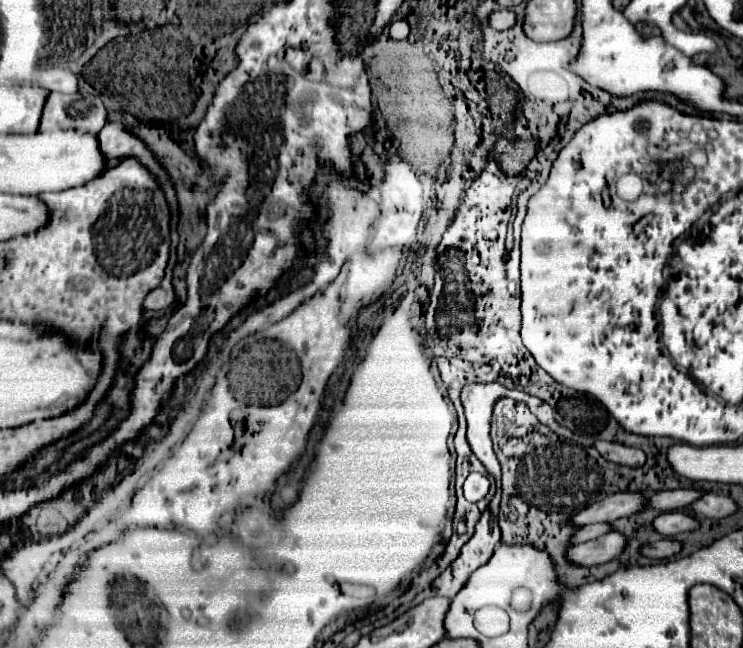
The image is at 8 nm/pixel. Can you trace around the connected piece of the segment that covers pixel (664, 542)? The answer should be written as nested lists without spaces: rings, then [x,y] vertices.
[[[661,539],[661,541],[655,541],[655,543],[649,543],[641,549],[641,553],[645,557],[655,557],[655,559],[669,559],[677,553],[681,553],[683,545],[675,539]]]

